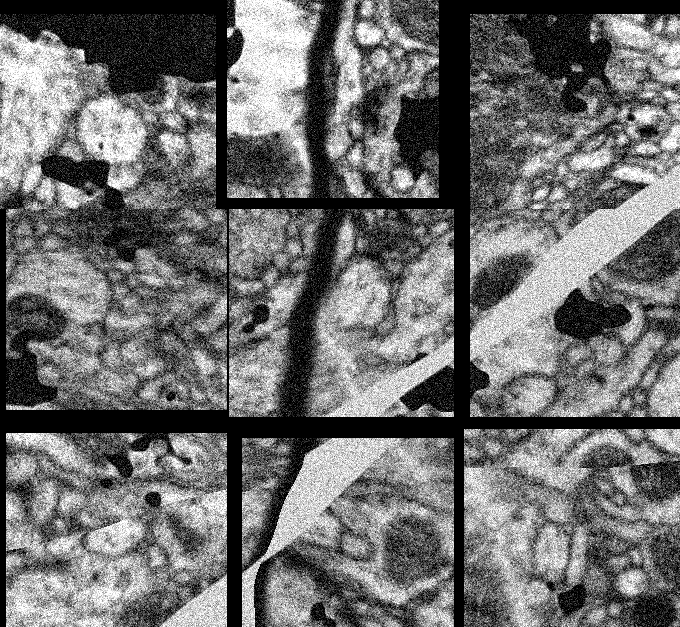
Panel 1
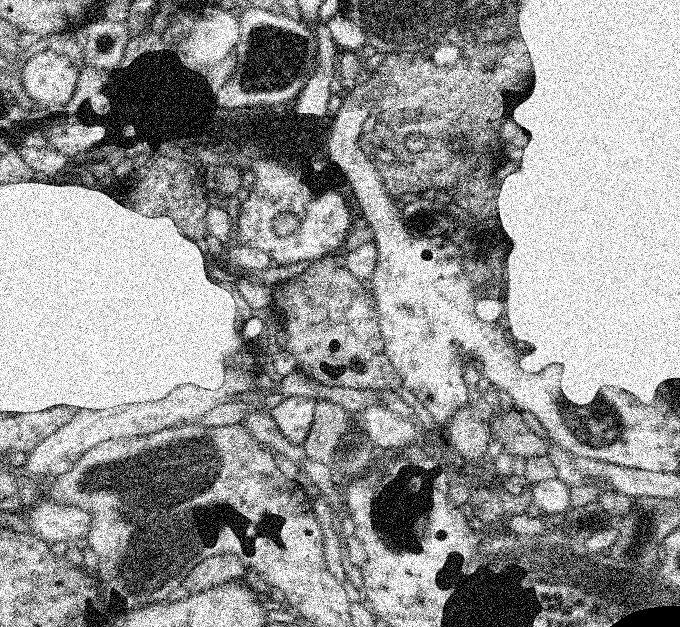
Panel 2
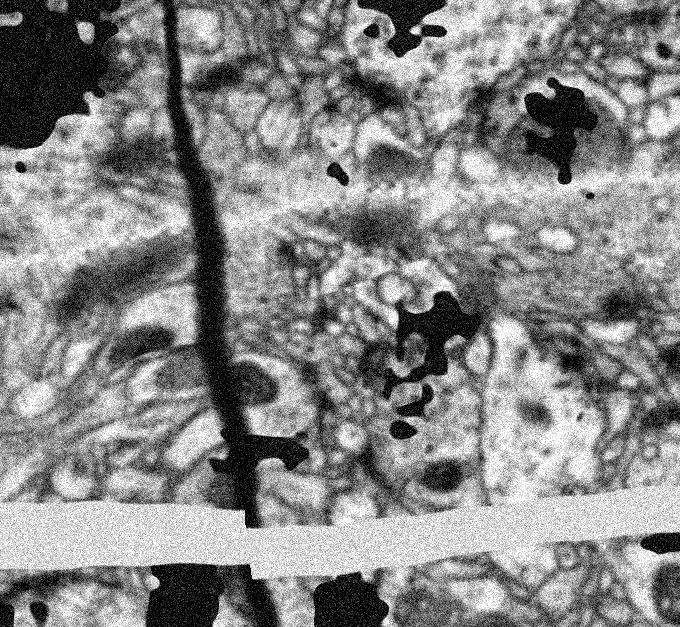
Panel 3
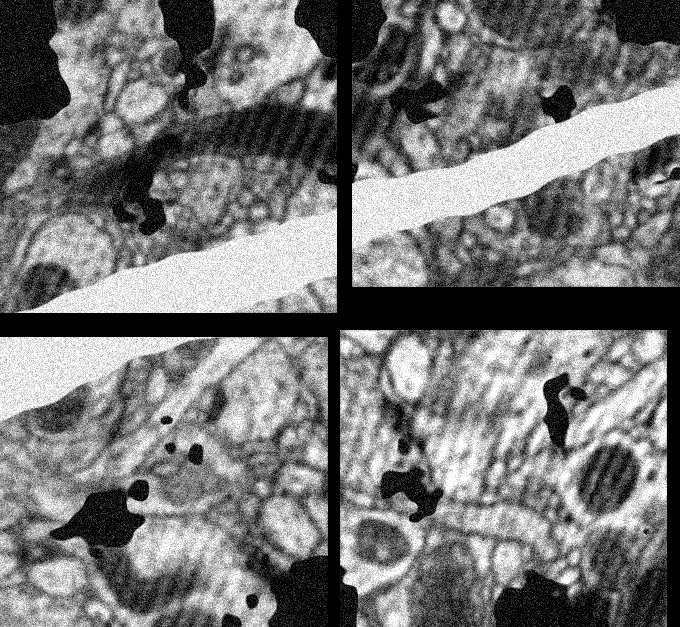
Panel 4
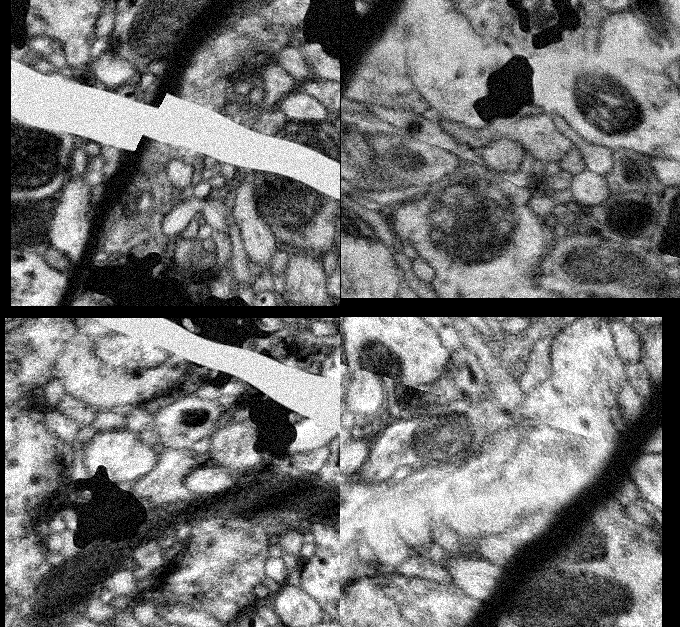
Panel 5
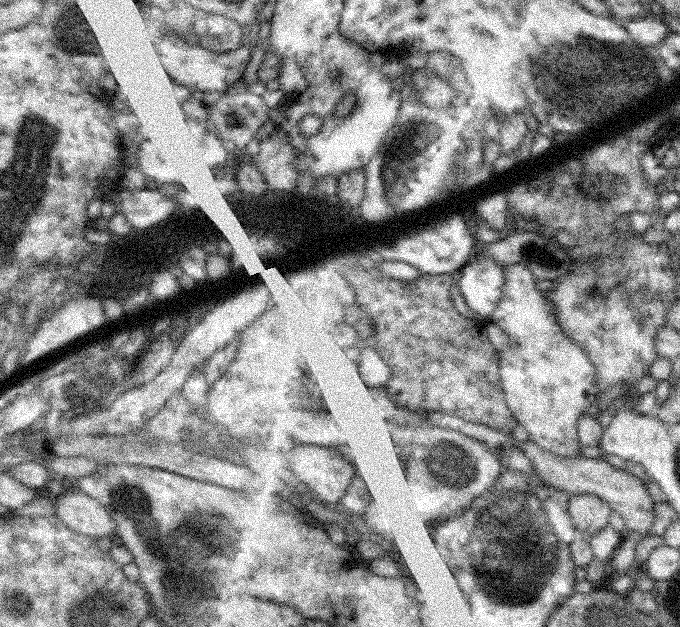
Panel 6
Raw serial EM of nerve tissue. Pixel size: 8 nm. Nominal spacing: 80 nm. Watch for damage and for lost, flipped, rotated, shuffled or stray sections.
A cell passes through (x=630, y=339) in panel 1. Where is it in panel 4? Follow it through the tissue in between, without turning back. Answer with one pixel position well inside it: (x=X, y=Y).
(x=650, y=346)

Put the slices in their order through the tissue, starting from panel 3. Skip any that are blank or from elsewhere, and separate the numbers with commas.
3, 2, 5, 6, 4, 1

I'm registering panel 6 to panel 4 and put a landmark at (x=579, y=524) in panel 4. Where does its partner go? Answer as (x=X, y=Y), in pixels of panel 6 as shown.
(x=679, y=506)

